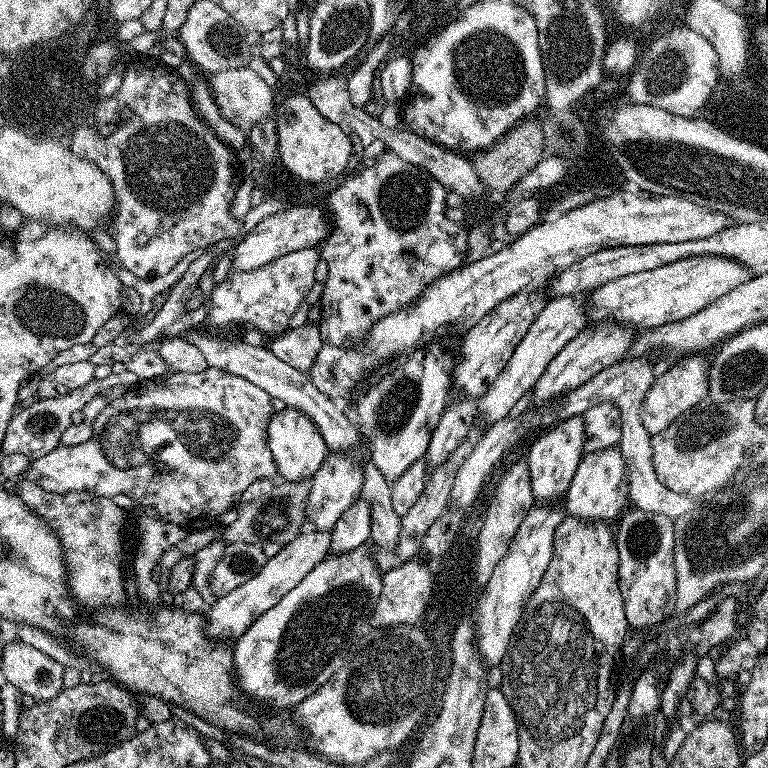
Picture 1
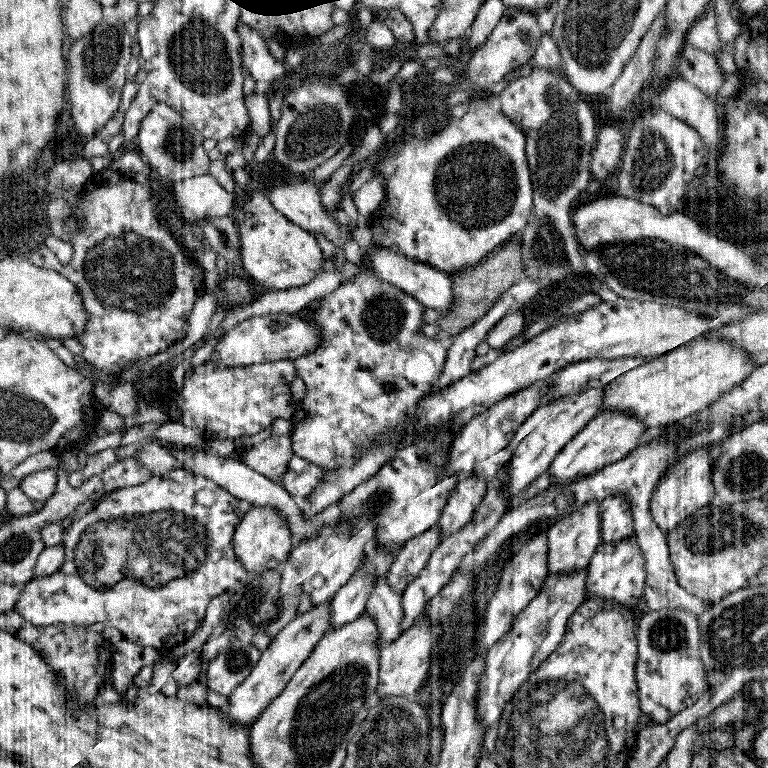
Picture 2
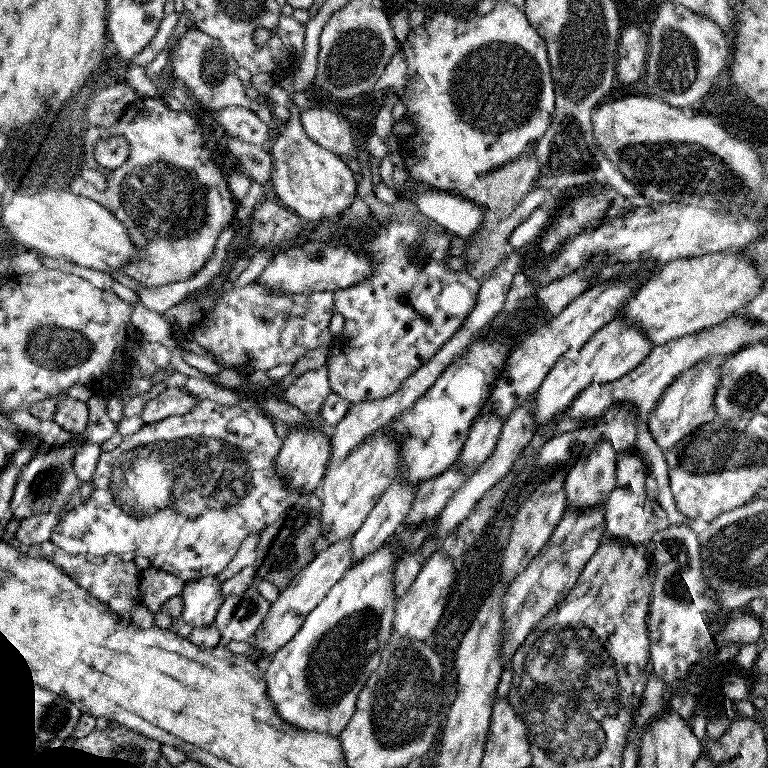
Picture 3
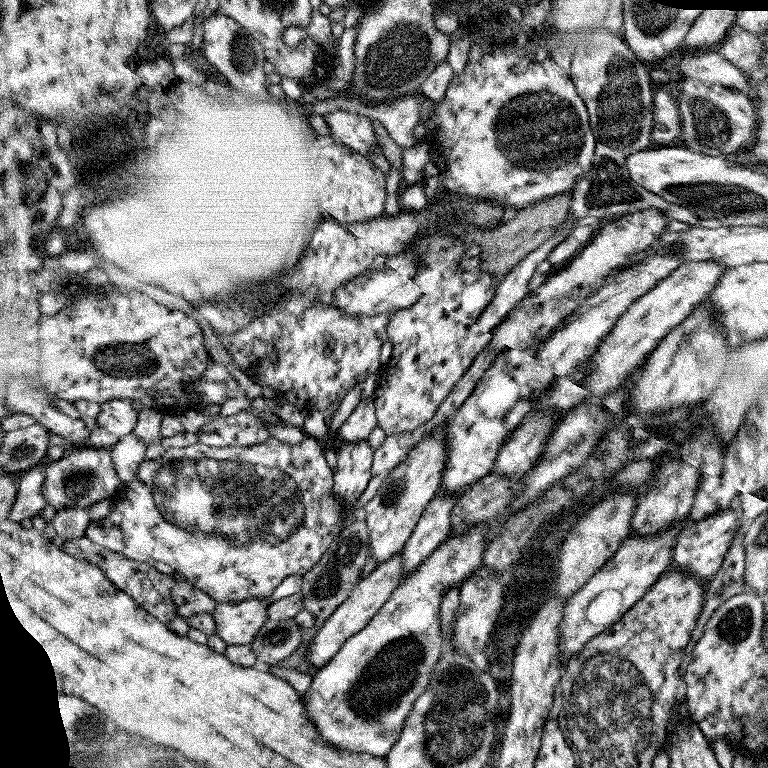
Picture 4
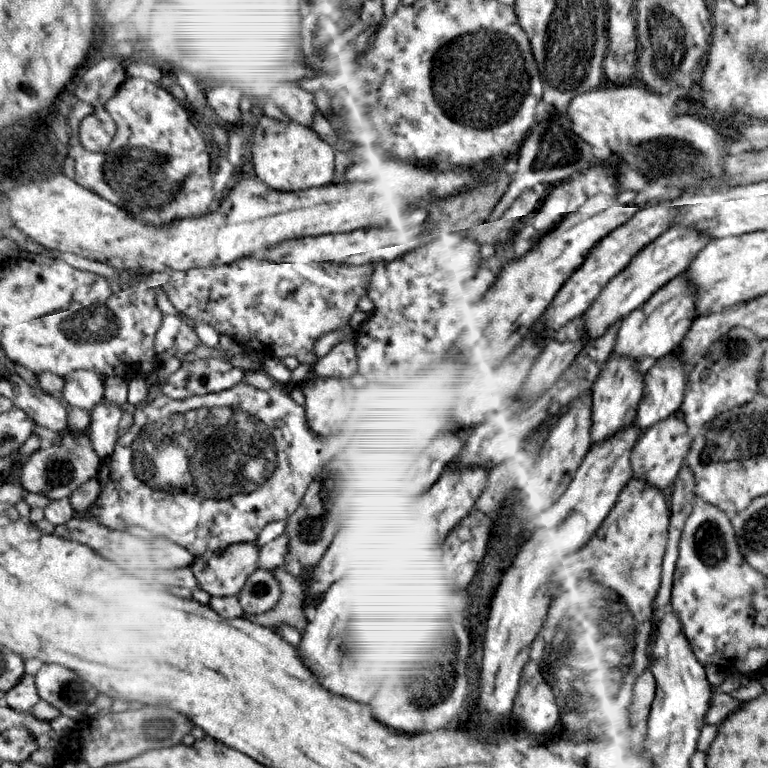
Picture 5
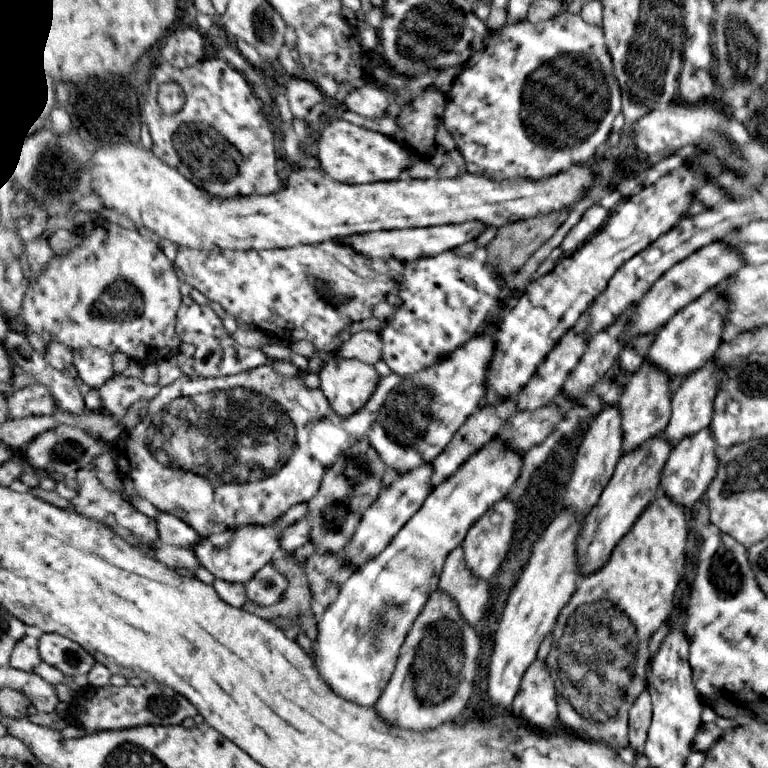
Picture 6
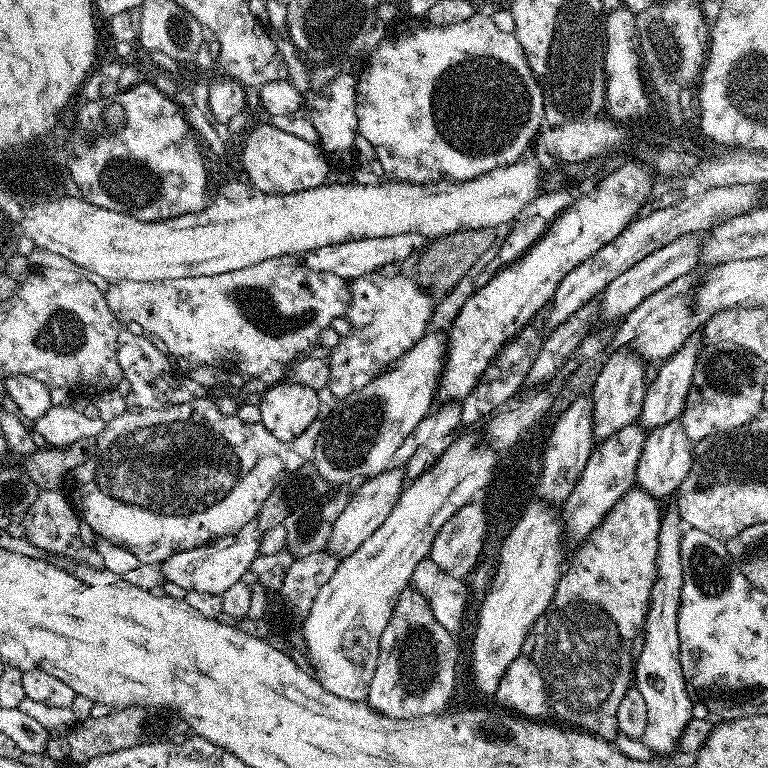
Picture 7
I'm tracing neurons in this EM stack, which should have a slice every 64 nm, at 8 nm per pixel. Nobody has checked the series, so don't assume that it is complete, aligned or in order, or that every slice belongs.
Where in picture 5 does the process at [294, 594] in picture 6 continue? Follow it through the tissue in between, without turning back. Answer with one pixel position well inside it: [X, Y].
[290, 611]

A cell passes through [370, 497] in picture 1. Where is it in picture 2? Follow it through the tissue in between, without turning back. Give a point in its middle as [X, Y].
[386, 607]

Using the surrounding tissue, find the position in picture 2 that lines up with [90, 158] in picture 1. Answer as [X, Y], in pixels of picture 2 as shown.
[50, 270]

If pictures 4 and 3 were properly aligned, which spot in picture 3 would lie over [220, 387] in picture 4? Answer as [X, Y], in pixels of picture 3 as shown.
[155, 360]

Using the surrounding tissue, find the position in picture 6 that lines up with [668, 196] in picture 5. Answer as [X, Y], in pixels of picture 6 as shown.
[729, 216]

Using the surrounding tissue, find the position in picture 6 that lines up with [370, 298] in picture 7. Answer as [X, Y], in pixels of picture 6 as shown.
[432, 280]

